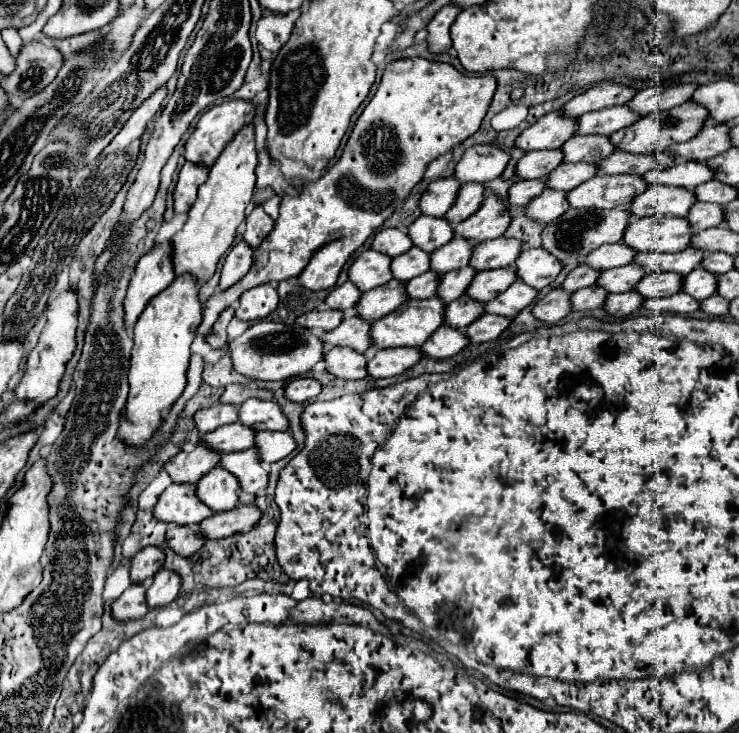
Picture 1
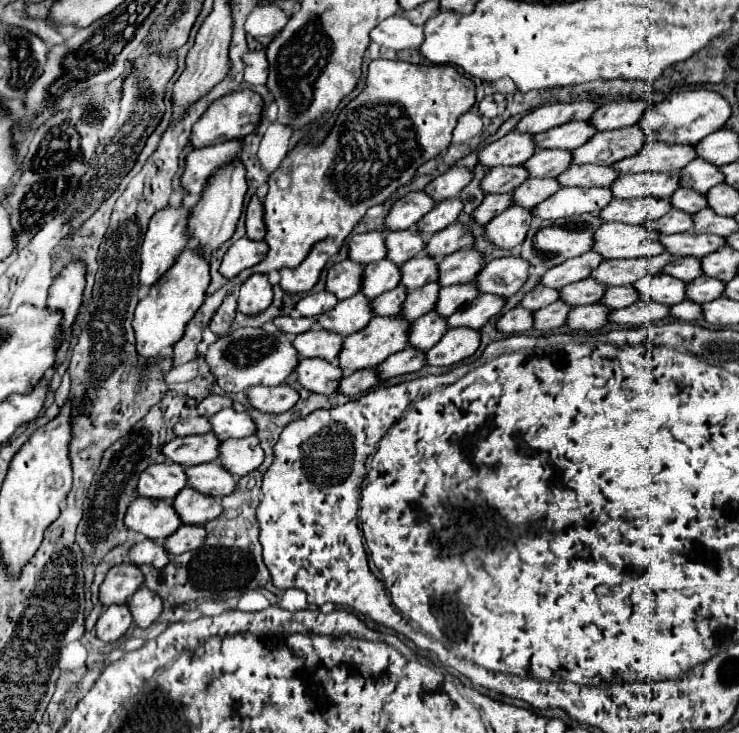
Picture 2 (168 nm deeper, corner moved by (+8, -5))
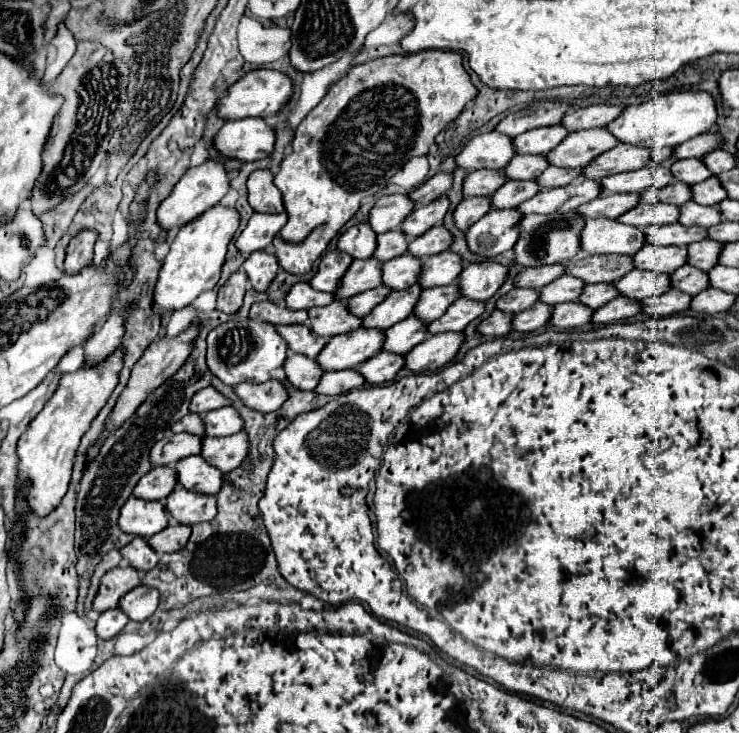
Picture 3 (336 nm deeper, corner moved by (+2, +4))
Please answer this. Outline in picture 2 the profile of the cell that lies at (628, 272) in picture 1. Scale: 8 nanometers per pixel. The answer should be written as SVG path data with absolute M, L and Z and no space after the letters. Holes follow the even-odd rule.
M588 277L584 281L576 281L576 283L560 289L560 301L564 301L570 307L592 305L592 303L600 301L604 291L606 291L606 285L600 285L598 281Z

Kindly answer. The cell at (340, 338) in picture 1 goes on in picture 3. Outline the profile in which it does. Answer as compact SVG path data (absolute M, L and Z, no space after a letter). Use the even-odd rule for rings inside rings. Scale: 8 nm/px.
M294 324L294 326L278 326L282 338L288 342L288 348L298 354L306 354L308 358L316 358L322 348L326 346L326 338L316 336L310 332L308 324Z

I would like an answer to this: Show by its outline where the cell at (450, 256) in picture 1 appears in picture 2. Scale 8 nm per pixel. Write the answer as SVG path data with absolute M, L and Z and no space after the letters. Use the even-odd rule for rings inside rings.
M416 255L412 261L406 261L400 265L400 285L406 287L406 291L418 289L420 285L426 285L428 281L438 279L438 261L434 261L430 255Z

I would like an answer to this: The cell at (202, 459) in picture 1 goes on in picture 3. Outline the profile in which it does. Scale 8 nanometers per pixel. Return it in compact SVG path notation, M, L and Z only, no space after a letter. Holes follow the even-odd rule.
M156 466L138 480L134 488L134 496L144 500L164 500L170 496L176 484L178 484L178 474L174 468Z

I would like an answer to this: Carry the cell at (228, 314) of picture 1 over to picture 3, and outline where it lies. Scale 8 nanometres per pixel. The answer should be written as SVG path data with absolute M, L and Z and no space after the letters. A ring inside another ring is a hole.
M234 272L224 286L218 290L218 304L216 310L224 314L236 314L242 306L242 298L246 292L246 274L244 272Z

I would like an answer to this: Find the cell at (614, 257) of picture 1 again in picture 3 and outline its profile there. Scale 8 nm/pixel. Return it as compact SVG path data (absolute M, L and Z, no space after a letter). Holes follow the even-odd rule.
M550 264L550 266L536 266L536 268L526 268L516 276L516 286L524 288L544 288L552 280L560 278L566 274L566 264Z

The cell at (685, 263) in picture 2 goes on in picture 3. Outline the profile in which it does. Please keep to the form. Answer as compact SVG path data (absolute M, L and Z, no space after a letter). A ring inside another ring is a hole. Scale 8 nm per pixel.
M646 244L634 254L634 266L640 270L654 270L660 274L672 274L686 264L688 250L676 246L654 246Z

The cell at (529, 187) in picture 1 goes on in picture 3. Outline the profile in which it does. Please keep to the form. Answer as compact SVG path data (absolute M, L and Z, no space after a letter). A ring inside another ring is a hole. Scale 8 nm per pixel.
M476 196L476 198L464 198L458 208L454 210L454 220L460 230L468 230L474 222L478 222L486 212L490 212L490 198L488 196Z

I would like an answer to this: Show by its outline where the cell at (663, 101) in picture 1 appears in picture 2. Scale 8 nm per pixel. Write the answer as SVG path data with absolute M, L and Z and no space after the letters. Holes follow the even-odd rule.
M612 101L596 109L588 123L596 127L596 131L612 131L636 125L642 117L642 113L650 105L646 101Z

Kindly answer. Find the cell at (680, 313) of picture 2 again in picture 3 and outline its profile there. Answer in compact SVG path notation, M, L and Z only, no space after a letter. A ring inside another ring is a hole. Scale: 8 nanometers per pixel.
M676 288L664 292L662 296L656 298L646 298L642 302L644 314L650 316L670 316L670 314L680 314L690 308L692 296L686 296L686 292L678 292Z

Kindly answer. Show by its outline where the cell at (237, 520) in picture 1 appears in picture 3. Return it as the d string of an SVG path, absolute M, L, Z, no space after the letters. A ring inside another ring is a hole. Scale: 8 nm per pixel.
M172 522L170 526L166 526L162 532L158 532L156 536L152 536L148 540L148 544L158 552L158 554L166 554L166 552L178 552L182 550L188 540L190 540L192 528L186 524L178 524Z

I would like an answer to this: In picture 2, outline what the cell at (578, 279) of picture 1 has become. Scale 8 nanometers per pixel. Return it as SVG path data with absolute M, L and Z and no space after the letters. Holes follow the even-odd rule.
M536 285L532 291L528 291L524 295L524 299L520 301L520 307L528 309L528 311L536 311L536 309L542 309L544 305L550 305L556 299L558 299L558 291L556 289L550 289L550 287L544 287L544 285Z

